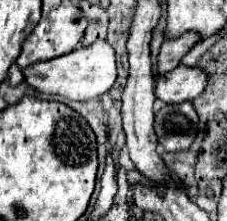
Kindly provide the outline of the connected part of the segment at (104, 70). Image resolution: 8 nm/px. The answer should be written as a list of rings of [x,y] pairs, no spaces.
[[[97,40],[91,46],[77,48],[69,52],[67,56],[59,56],[55,60],[35,62],[23,68],[25,82],[43,92],[53,96],[63,96],[69,100],[91,100],[105,94],[117,80],[117,68],[115,68],[115,50],[107,40]]]

